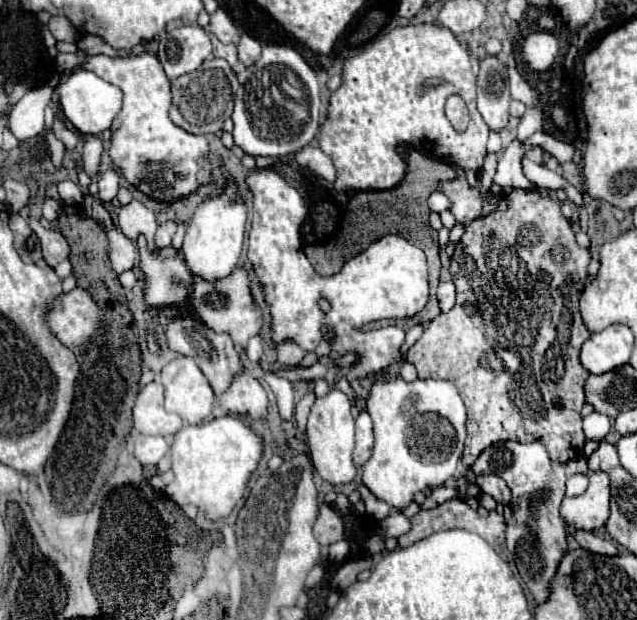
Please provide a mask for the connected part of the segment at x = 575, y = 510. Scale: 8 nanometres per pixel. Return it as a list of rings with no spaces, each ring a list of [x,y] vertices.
[[[588,471],[588,489],[578,497],[564,497],[560,515],[576,529],[600,529],[610,515],[610,477],[604,471]]]

